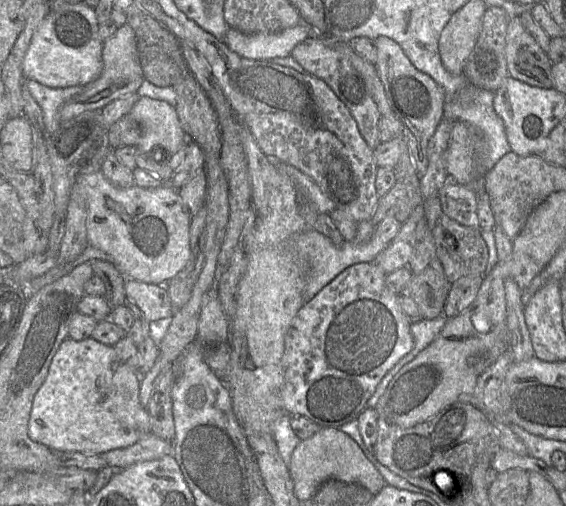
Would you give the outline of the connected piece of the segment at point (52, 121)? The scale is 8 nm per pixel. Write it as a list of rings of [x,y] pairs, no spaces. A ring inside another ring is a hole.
[[[31,79],[27,80],[26,86],[36,103],[41,108],[48,134],[54,133],[59,128],[61,124],[59,119],[61,108],[72,97],[79,94],[83,88],[83,86],[51,88]]]

